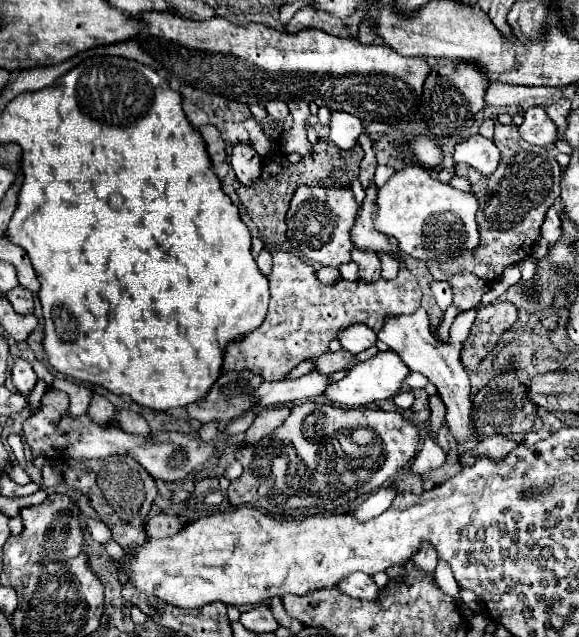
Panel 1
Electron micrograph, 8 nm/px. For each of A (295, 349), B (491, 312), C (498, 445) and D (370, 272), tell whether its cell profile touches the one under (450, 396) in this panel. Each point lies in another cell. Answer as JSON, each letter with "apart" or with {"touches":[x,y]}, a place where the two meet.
{"A":{"touches":[397,315]},"B":{"touches":[463,341]},"C":{"touches":[468,448]},"D":"apart"}

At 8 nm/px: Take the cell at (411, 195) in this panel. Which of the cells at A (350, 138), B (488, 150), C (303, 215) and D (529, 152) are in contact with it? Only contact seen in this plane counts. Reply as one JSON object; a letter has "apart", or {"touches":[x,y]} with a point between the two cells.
{"A":"apart","B":"apart","C":"apart","D":{"touches":[477,228]}}

